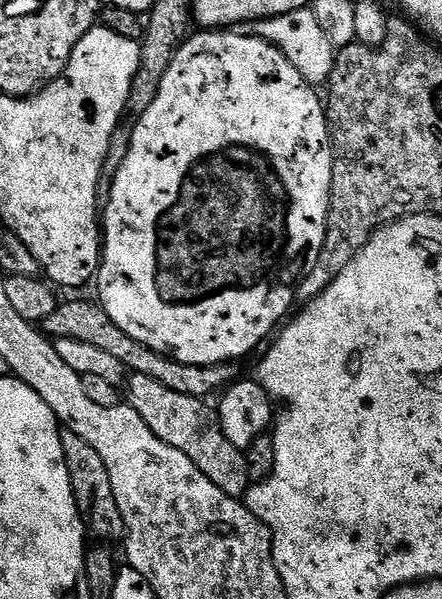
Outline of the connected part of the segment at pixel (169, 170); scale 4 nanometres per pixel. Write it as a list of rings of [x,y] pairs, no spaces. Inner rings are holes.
[[[197,31],[183,42],[171,67],[163,75],[151,107],[140,114],[135,124],[131,149],[117,175],[112,178],[109,206],[103,209],[103,252],[99,270],[102,289],[99,301],[107,315],[111,315],[113,322],[123,327],[131,339],[160,353],[168,353],[179,363],[224,365],[237,363],[240,357],[247,356],[269,332],[272,334],[290,316],[288,313],[293,305],[293,288],[297,280],[304,275],[308,265],[310,268],[311,263],[321,258],[321,252],[325,249],[329,207],[333,204],[335,150],[331,121],[322,94],[320,97],[316,92],[320,93],[278,45],[261,37],[250,37],[248,32]]]

